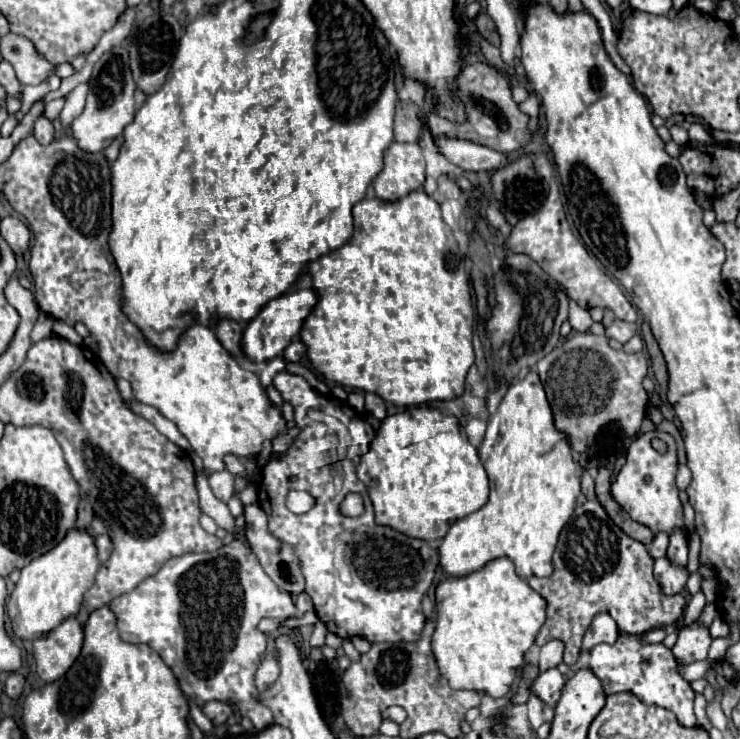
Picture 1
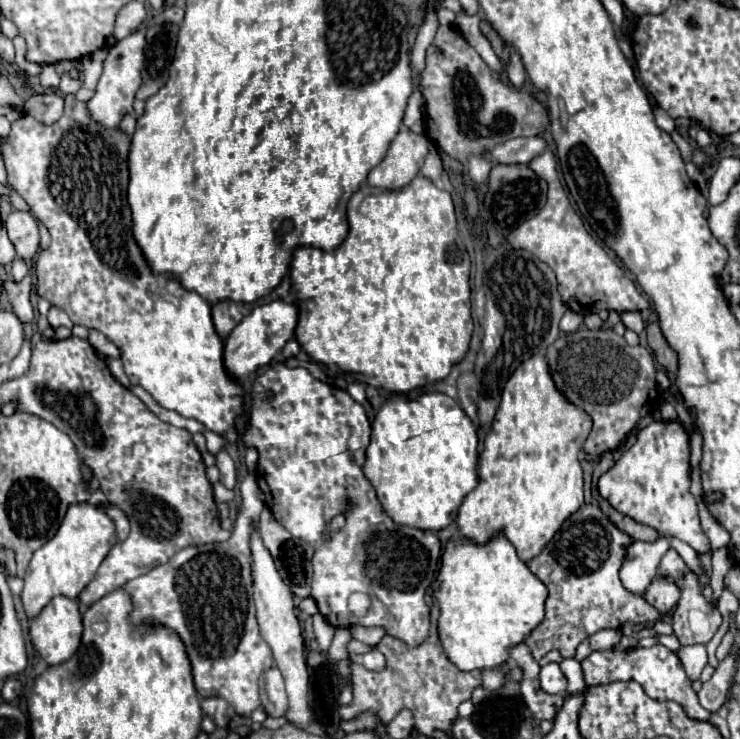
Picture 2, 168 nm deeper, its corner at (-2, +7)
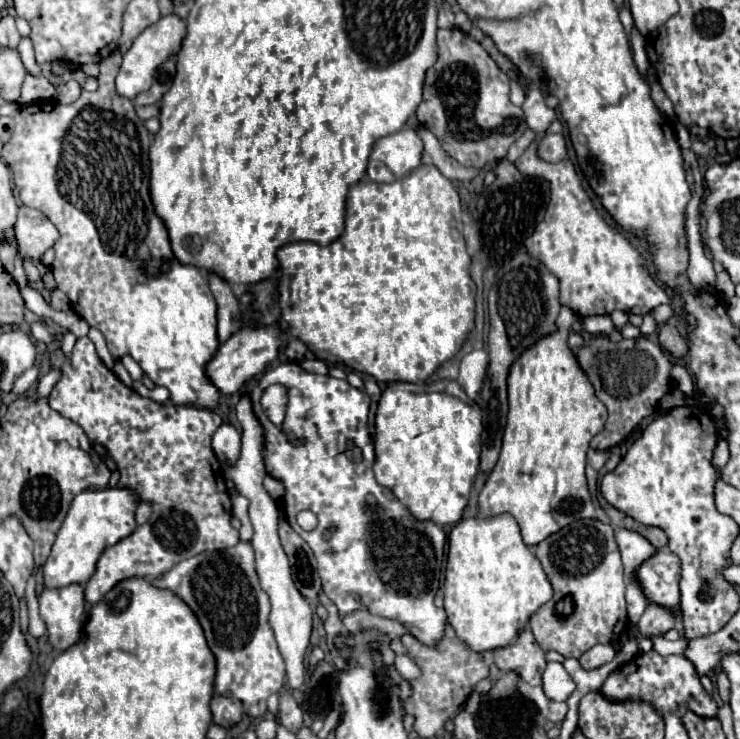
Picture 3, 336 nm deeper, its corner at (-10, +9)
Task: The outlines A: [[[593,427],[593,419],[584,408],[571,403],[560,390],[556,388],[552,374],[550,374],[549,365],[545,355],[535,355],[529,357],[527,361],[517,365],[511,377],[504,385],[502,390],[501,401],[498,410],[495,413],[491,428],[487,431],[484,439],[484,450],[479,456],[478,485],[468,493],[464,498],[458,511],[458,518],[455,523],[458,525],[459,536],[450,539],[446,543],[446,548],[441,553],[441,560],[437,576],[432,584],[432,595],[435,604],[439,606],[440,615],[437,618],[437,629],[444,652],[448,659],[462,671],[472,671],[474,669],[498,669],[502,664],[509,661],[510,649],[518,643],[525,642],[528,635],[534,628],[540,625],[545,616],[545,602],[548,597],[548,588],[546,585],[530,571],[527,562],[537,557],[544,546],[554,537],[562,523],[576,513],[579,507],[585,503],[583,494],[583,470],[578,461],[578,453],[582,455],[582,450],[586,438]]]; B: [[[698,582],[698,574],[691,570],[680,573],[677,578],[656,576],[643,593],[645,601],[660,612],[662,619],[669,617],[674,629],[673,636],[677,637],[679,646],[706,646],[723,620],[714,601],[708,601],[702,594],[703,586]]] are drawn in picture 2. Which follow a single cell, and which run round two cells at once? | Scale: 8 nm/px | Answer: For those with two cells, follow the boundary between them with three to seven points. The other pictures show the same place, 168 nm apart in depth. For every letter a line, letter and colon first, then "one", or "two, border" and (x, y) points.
A: two, border (459, 536), (467, 536), (482, 543), (501, 532), (517, 555), (526, 562)
B: two, border (675, 578), (673, 582), (677, 586), (679, 597), (669, 617)

